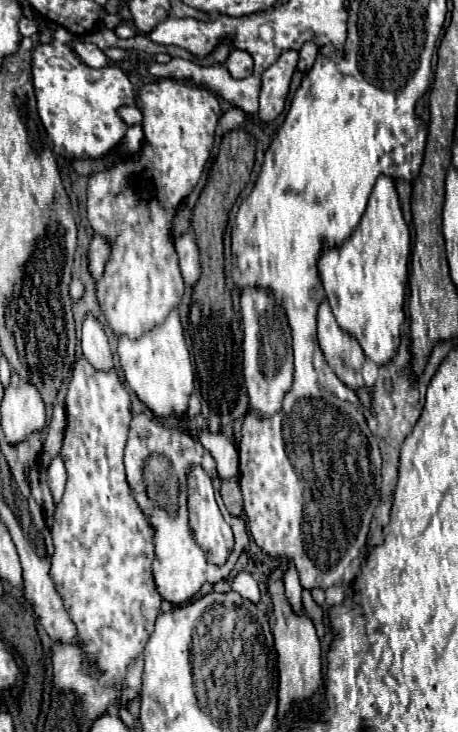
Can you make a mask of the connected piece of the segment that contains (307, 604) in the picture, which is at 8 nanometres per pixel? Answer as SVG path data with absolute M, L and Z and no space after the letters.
M303 590L303 608L305 608L305 616L317 628L317 634L323 636L323 610L321 610L321 606L315 604L315 600L311 598L309 590Z

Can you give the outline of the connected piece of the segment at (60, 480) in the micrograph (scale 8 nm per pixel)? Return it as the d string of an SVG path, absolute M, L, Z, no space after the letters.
M55 456L47 468L47 482L49 482L55 502L61 502L61 496L65 490L65 480L67 480L67 474L65 474L65 466L61 462L61 456Z

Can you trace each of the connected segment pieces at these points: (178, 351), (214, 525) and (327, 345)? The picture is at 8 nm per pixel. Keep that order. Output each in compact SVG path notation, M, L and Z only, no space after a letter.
M173 310L161 326L155 326L137 340L121 336L117 354L129 388L151 408L155 416L169 418L187 412L187 402L193 392L193 368L177 310Z
M193 468L187 476L189 480L189 490L187 490L187 504L189 504L189 524L193 530L195 540L199 542L199 546L203 548L205 556L209 562L213 564L223 564L233 548L233 532L229 528L229 524L223 520L215 496L213 496L213 486L211 486L211 478L205 474L203 468Z
M323 300L317 310L317 340L325 360L335 368L335 374L353 390L363 386L361 366L363 366L363 350L359 342L345 334L333 318L329 304Z

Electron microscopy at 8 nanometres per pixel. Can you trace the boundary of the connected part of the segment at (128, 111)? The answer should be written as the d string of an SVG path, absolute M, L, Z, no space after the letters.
M121 106L117 110L119 118L127 124L127 126L135 126L135 124L141 124L141 110L137 106Z

